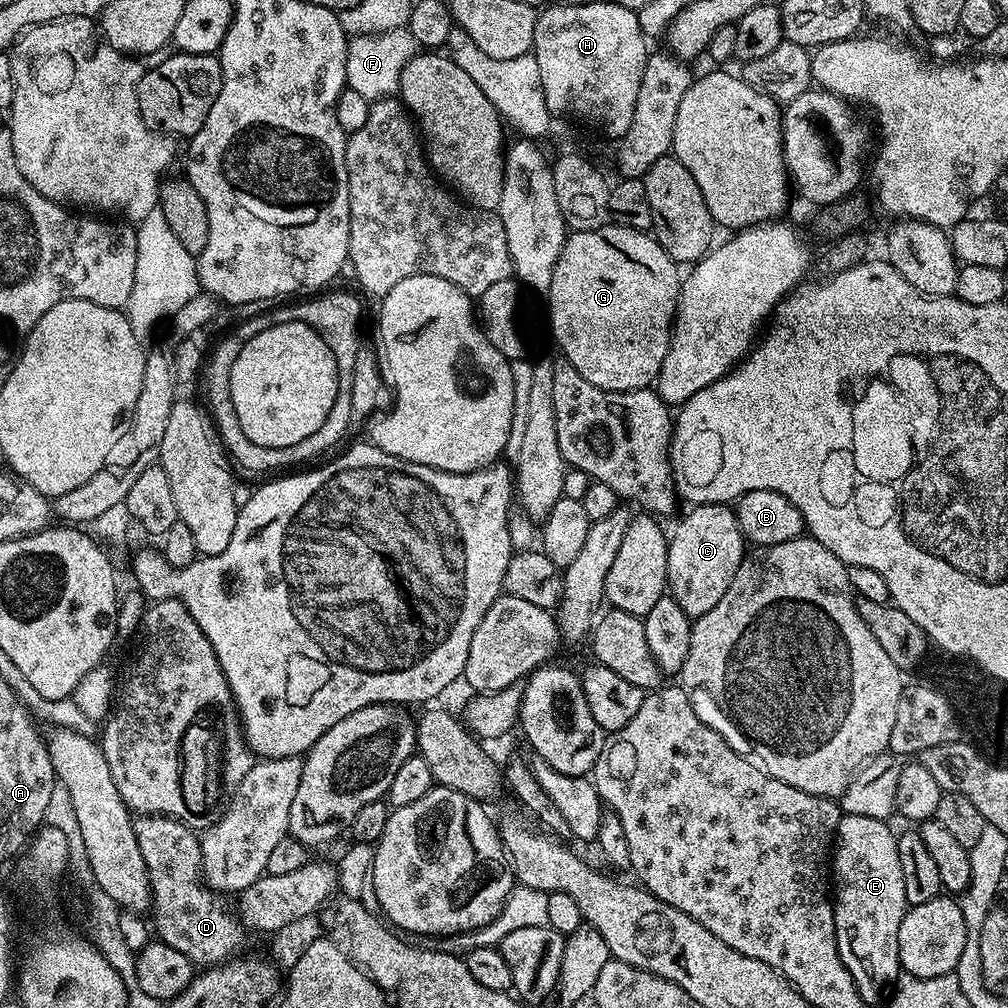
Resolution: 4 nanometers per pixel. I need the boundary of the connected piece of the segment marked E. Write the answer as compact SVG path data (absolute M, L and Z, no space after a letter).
M862 814L841 815L834 837L834 851L830 856L830 884L834 889L832 913L838 954L846 970L850 970L858 994L869 1006L876 1006L880 995L882 1000L893 981L901 975L898 926L902 926L902 918L910 907L906 902L906 889L902 882L902 865L898 859L896 845L897 833L892 832L890 825L891 823L878 818L862 818Z

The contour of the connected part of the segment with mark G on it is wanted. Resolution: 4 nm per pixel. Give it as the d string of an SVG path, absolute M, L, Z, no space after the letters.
M606 222L601 228L572 232L565 239L562 250L558 254L558 262L554 266L554 274L550 278L550 286L546 293L546 299L548 299L548 328L552 331L552 336L556 339L561 354L564 355L561 357L570 366L574 366L574 370L578 370L578 374L582 374L582 378L586 378L586 382L590 382L590 386L598 386L598 390L633 392L639 388L655 385L662 370L662 362L666 358L668 343L672 340L672 325L676 318L681 279L682 272L676 261L670 258L670 254L666 254L666 250L662 250L662 246L656 241L656 237L648 232L639 232L619 222Z

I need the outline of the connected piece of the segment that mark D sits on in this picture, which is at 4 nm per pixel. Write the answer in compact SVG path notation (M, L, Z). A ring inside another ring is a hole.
M143 814L135 817L134 834L138 838L138 850L142 850L142 862L148 867L152 891L150 924L155 935L166 946L174 946L174 950L186 954L196 966L223 964L233 959L241 951L246 929L239 915L228 909L224 901L227 899L213 892L202 879L200 836L181 820Z

